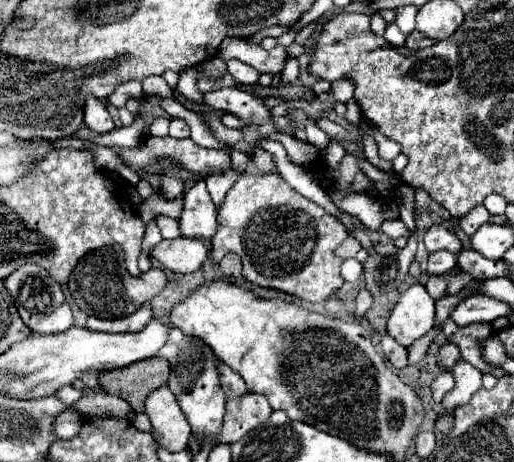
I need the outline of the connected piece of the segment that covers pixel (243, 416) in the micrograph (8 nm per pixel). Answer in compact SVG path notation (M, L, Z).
M216 362L216 368L222 387L226 388L226 391L232 391L226 402L226 416L218 438L226 444L232 444L240 440L248 430L268 420L272 408L264 396L248 392L242 376L236 374L230 366L226 366L224 362Z

